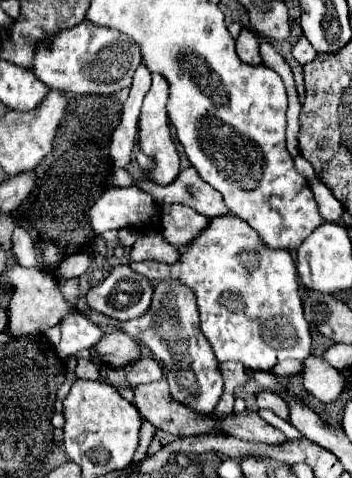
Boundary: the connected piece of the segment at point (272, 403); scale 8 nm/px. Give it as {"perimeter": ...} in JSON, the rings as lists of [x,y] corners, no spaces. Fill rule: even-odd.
{"perimeter":[[[263,390],[263,392],[257,396],[257,406],[259,406],[259,408],[269,408],[269,410],[273,410],[277,416],[281,416],[283,420],[289,420],[289,406],[287,406],[287,402],[285,402],[281,396],[273,394],[273,392]]]}

